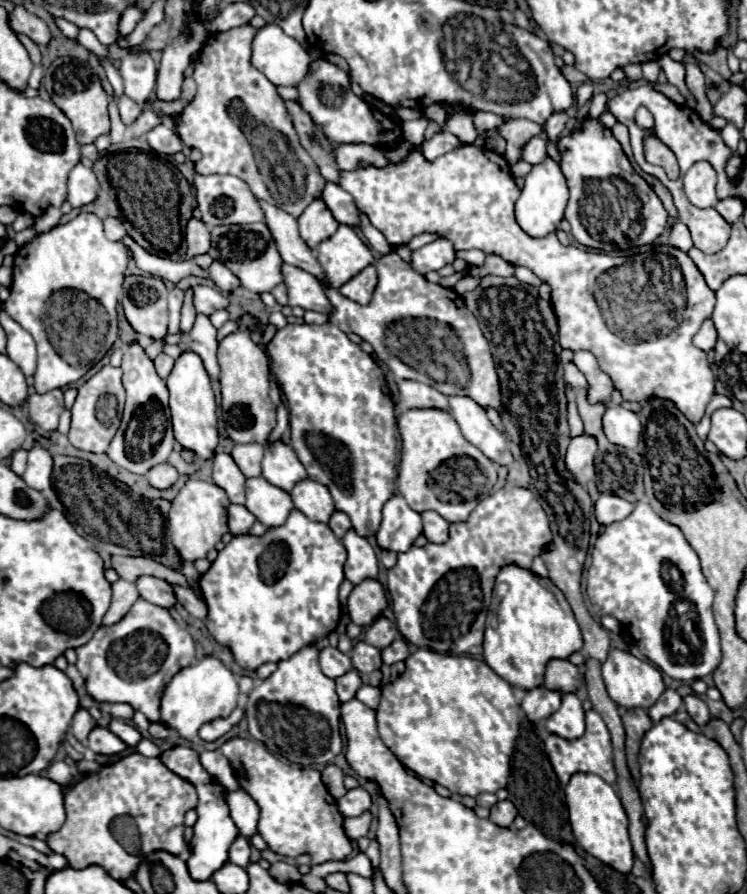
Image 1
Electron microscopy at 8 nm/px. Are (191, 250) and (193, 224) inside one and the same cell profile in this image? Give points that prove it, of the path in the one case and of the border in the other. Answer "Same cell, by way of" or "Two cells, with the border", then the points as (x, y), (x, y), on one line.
Same cell, by way of (193, 237)

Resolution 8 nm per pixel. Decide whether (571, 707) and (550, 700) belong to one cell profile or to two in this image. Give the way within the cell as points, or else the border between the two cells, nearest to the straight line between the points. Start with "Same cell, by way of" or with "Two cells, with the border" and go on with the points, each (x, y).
Two cells, with the border (543, 721), (545, 718), (548, 718), (552, 713), (554, 713), (554, 711), (557, 711), (560, 708), (563, 694)

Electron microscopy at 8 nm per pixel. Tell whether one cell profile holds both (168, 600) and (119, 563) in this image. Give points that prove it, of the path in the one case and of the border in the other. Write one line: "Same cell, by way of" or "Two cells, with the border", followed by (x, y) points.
Two cells, with the border (135, 584), (136, 581), (140, 580), (140, 577), (152, 576), (165, 579), (173, 585)

